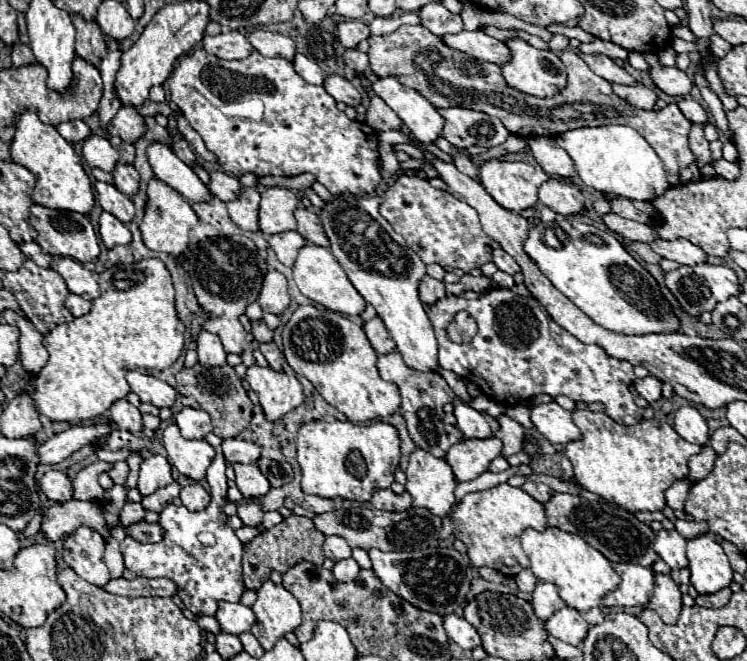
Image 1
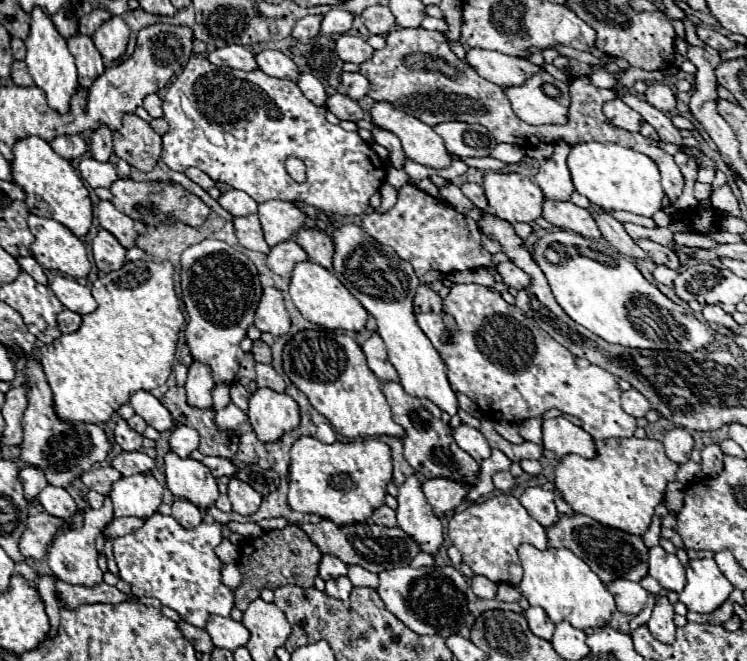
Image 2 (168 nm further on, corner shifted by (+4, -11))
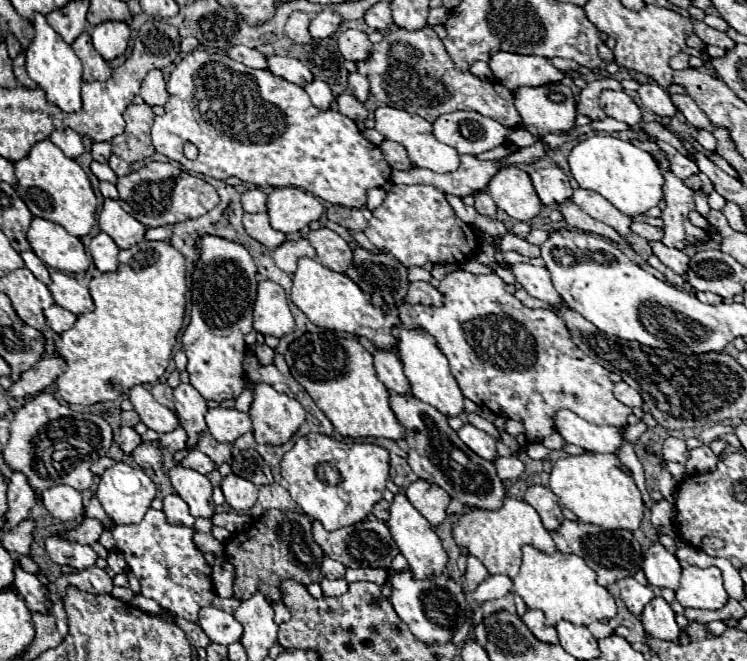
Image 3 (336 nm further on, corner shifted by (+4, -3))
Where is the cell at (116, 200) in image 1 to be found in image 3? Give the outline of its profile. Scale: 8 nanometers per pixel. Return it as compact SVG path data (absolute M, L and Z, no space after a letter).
M114 199L104 201L104 207L98 215L98 225L116 241L120 249L134 247L144 239L146 233L146 227L138 223L130 213L126 213Z

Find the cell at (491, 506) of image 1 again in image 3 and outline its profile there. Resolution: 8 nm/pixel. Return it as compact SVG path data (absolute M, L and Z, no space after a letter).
M510 495L504 497L502 507L488 511L488 509L470 509L464 513L456 525L452 527L452 537L458 547L466 549L470 555L478 557L490 575L508 575L510 579L516 577L520 571L520 549L522 545L534 545L536 549L544 553L556 551L556 545L550 537L550 533L544 529L540 515L532 505L526 501L514 499Z

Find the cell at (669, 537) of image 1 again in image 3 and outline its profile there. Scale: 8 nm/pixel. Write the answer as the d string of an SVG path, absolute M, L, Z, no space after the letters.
M654 543L646 555L644 555L644 565L642 565L646 579L652 587L668 587L674 589L680 585L680 563L674 553L670 553L664 545Z

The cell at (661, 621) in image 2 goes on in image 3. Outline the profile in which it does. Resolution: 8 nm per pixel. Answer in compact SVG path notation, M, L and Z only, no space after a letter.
M654 597L642 611L642 623L648 635L664 639L664 641L674 641L680 635L680 627L676 625L674 611L670 603L664 601L664 597Z

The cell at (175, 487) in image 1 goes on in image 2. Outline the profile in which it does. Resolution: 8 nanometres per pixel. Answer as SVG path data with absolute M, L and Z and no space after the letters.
M120 517L120 519L112 519L112 521L106 525L106 529L104 529L104 537L116 539L116 537L128 535L128 533L136 531L142 523L144 523L144 519L138 519L138 517Z

